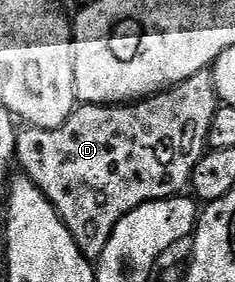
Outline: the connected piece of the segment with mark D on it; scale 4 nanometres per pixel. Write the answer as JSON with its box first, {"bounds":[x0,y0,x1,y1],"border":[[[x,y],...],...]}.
{"bounds":[16,71,218,259],"border":[[[205,71],[178,83],[172,89],[166,89],[154,97],[146,97],[143,101],[135,103],[125,103],[122,105],[85,105],[72,110],[72,114],[66,119],[66,123],[57,129],[38,129],[35,127],[24,127],[16,134],[16,160],[19,168],[32,180],[40,189],[46,200],[52,204],[62,223],[74,237],[74,243],[78,245],[84,256],[89,259],[97,259],[102,255],[103,248],[106,247],[107,240],[111,237],[114,227],[118,226],[118,221],[136,207],[141,207],[144,203],[164,200],[167,197],[174,197],[183,194],[189,188],[192,180],[194,167],[203,159],[208,149],[208,136],[210,135],[210,123],[214,123],[214,115],[218,108],[218,98],[216,88],[212,82],[211,72]]]}

